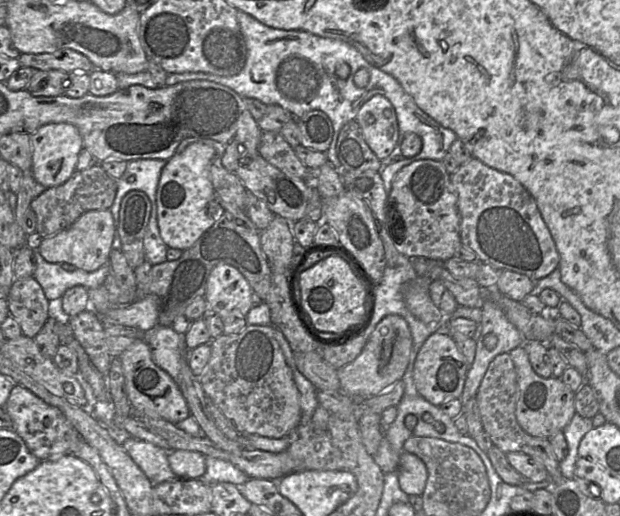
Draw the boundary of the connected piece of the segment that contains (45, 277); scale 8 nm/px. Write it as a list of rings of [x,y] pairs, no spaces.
[[[38,249],[32,250],[36,260],[34,278],[42,287],[46,298],[55,306],[68,289],[81,285],[93,290],[102,286],[111,272],[110,266],[102,266],[103,269],[92,274],[86,274],[90,272],[81,269],[66,271],[61,263],[49,263],[40,255]]]

